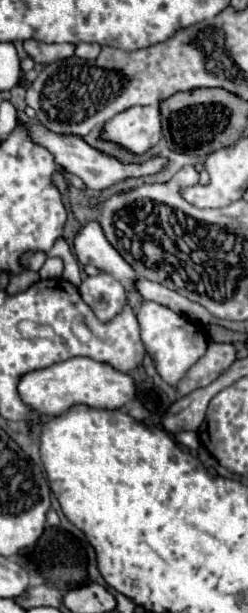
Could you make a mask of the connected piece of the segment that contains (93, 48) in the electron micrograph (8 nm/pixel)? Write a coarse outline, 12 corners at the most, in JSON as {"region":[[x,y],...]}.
{"region":[[79,43],[75,55],[95,59],[101,53],[97,43]]}

